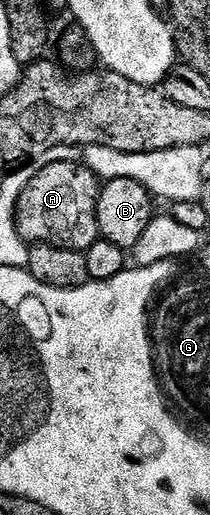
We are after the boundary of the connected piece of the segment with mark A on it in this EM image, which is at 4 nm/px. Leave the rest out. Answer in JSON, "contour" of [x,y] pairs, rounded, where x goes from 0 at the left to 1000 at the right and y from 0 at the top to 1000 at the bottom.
{"contour":[[[238,318],[138,353],[81,388],[81,450],[133,474],[210,470],[271,482],[405,489],[481,462],[462,435],[462,388],[476,367],[481,350],[405,318]]]}

